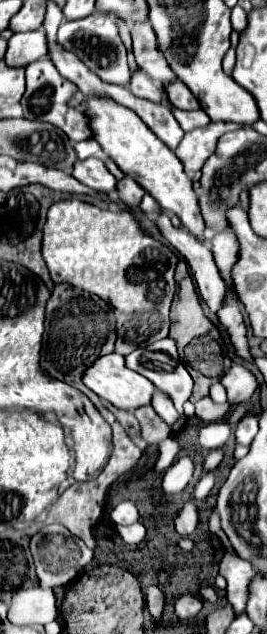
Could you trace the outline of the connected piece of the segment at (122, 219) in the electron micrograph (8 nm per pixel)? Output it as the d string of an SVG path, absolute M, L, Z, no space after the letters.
M64 199L64 201L56 201L50 207L48 217L46 217L46 227L42 233L44 233L42 235L42 257L46 261L52 281L68 283L84 291L90 291L94 295L100 295L112 305L114 315L116 315L116 331L118 331L116 353L126 357L130 355L130 351L144 347L148 343L154 343L156 339L162 339L168 335L168 325L170 325L168 311L170 311L172 297L176 293L174 269L178 263L178 255L164 243L146 235L136 225L130 213L100 209L80 199Z

